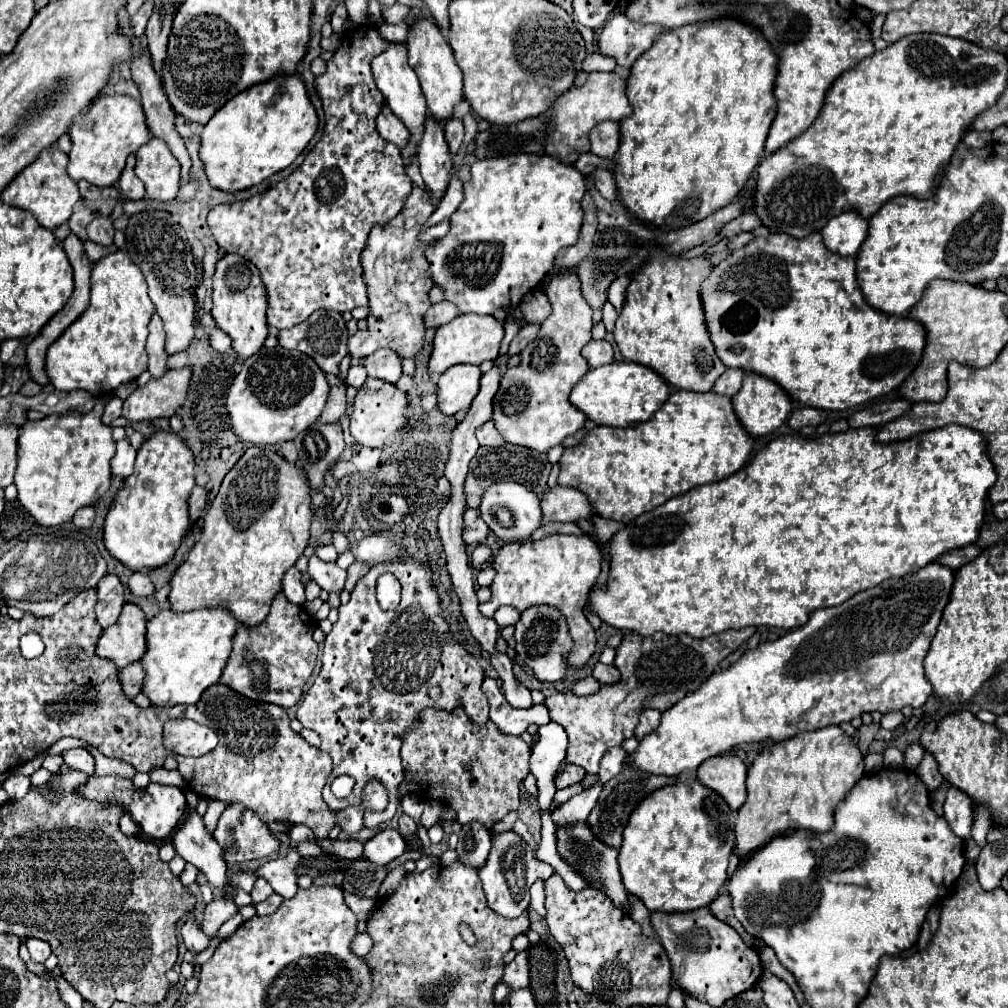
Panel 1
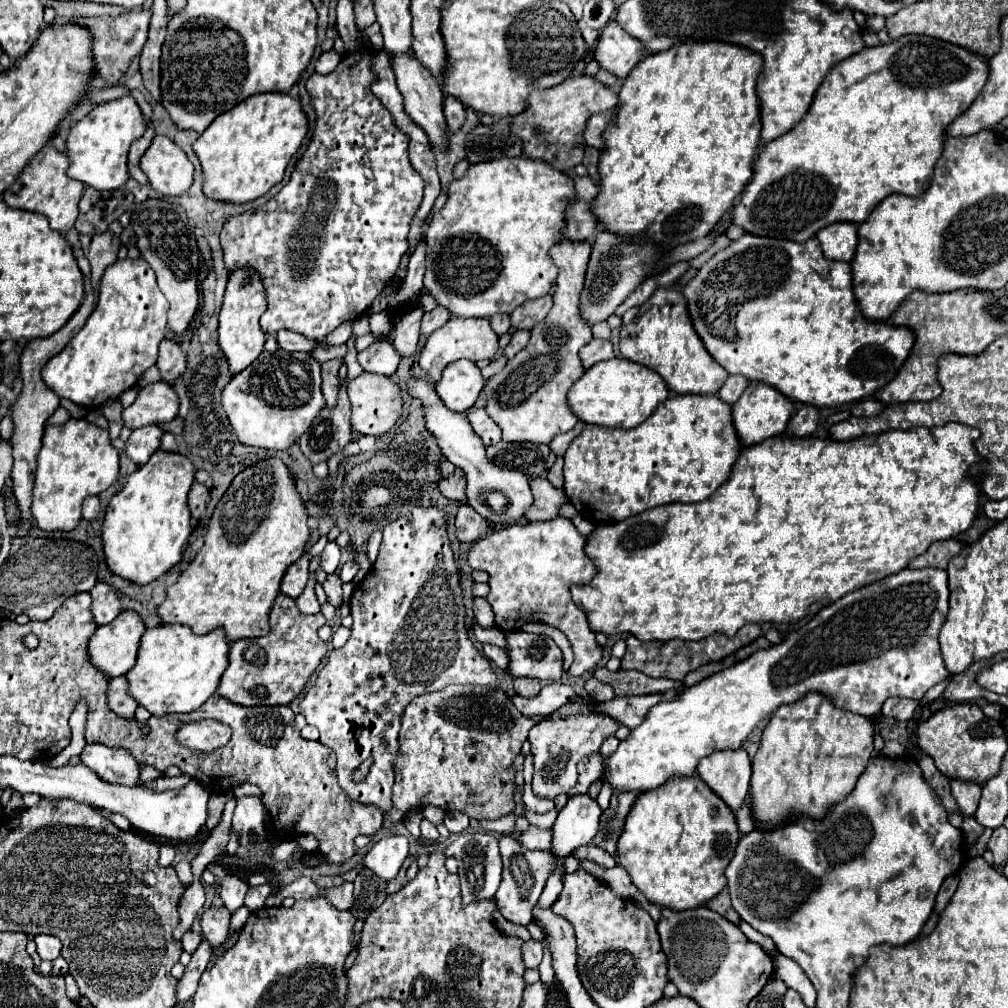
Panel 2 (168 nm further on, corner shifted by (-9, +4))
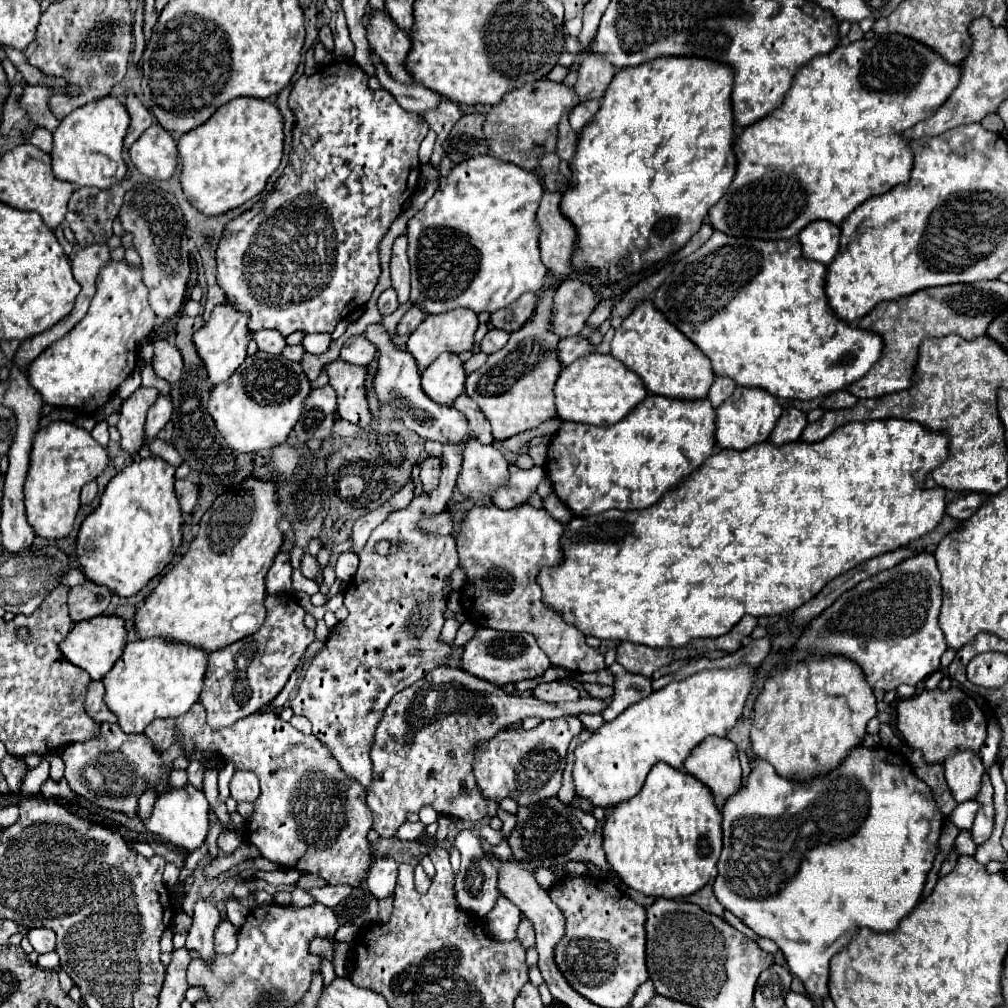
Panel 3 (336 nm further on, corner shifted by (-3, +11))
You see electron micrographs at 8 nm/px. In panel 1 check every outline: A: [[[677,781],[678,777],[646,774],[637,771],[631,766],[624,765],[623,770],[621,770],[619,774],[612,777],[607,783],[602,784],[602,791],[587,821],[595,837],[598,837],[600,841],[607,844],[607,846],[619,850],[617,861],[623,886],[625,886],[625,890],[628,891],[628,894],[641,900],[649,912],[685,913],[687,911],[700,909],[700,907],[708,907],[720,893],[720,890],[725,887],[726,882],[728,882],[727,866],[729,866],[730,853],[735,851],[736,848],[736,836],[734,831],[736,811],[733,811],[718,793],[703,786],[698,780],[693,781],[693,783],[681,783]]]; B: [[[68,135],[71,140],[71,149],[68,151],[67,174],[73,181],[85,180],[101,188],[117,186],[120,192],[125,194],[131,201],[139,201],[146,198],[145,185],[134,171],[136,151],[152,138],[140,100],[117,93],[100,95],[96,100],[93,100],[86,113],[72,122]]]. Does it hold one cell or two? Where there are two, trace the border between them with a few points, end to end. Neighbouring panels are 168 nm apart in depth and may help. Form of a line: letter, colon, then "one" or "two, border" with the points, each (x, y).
A: two, border (676, 782), (656, 788), (630, 813), (622, 829), (622, 838), (618, 849)
B: two, border (135, 154), (132, 153), (125, 160), (122, 171), (118, 176), (117, 185)

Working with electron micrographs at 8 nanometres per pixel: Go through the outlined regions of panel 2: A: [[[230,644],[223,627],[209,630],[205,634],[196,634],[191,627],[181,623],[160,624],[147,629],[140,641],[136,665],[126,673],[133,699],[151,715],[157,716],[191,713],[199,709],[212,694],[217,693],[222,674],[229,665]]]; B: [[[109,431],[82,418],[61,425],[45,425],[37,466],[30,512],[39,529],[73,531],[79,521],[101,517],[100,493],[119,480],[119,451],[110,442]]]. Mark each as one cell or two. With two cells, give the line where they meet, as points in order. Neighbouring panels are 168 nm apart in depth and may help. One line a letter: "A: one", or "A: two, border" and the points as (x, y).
A: one
B: two, border (97, 496), (89, 495), (82, 502), (80, 506), (81, 518)

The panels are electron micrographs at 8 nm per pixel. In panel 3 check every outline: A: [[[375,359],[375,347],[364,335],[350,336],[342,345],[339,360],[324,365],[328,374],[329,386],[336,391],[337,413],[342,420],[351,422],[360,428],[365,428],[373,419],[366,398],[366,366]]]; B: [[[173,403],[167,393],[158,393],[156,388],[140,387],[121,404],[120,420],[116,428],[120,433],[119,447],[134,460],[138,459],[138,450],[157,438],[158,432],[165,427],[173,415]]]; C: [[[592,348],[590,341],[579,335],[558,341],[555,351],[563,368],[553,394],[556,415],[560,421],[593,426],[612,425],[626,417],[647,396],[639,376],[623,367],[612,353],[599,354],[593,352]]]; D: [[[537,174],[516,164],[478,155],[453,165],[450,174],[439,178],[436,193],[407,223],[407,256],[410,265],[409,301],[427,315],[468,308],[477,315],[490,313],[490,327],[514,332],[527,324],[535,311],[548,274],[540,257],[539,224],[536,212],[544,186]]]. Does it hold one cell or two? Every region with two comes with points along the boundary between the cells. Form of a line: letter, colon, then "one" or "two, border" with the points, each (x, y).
A: two, border (339, 359), (352, 363), (365, 367)
B: two, border (159, 393), (146, 413), (144, 425), (144, 440), (146, 443)
C: two, border (592, 352), (574, 359), (563, 367)
D: two, border (538, 294), (536, 292), (526, 292), (511, 304), (490, 313)

